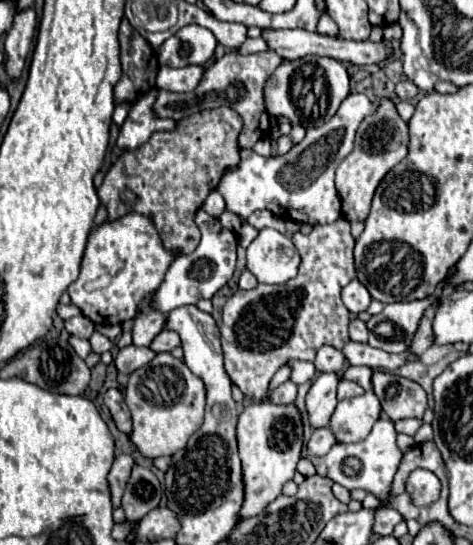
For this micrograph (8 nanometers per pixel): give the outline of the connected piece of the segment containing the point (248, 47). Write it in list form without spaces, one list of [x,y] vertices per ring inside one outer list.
[[[258,37],[258,39],[246,39],[246,41],[238,47],[238,53],[242,53],[242,55],[250,55],[250,53],[266,51],[266,49],[268,49],[268,45],[264,43],[262,37]]]

